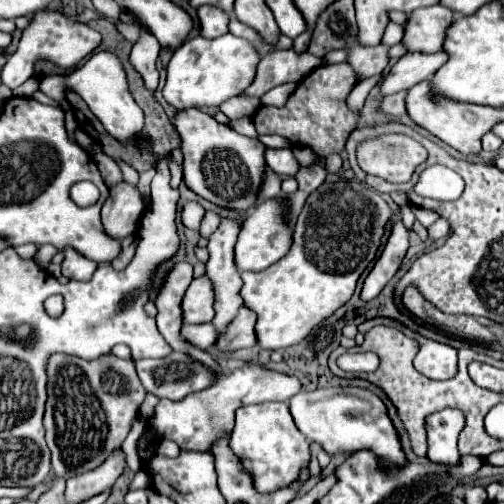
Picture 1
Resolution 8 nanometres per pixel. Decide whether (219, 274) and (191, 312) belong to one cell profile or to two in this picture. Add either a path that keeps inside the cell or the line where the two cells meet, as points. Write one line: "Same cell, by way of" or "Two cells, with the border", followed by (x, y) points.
Two cells, with the border (205, 275), (209, 278), (209, 281), (211, 282), (214, 291), (213, 307), (215, 310), (215, 316), (212, 320), (212, 323)

